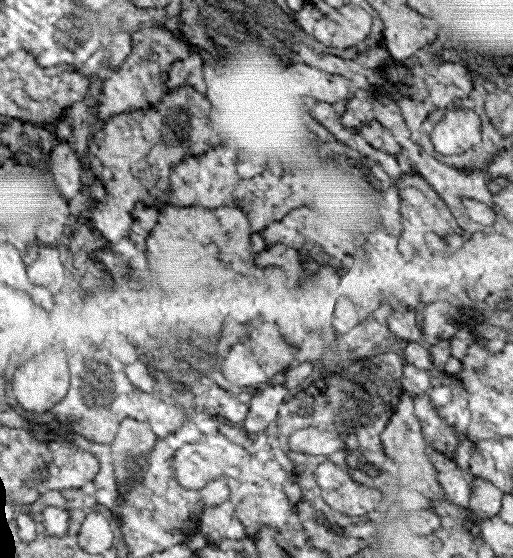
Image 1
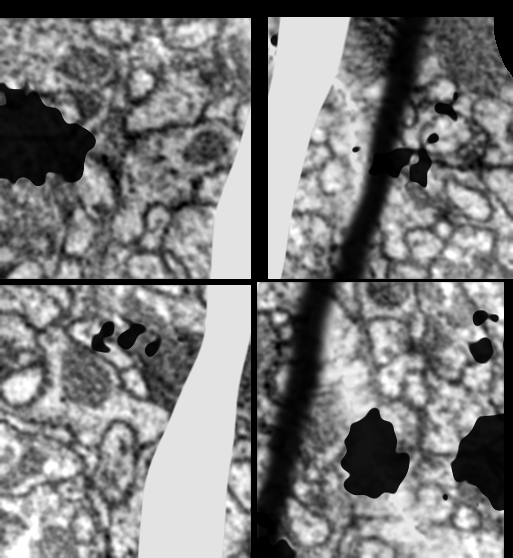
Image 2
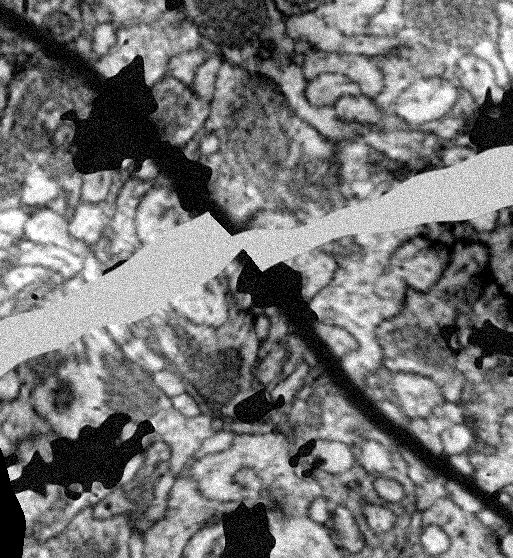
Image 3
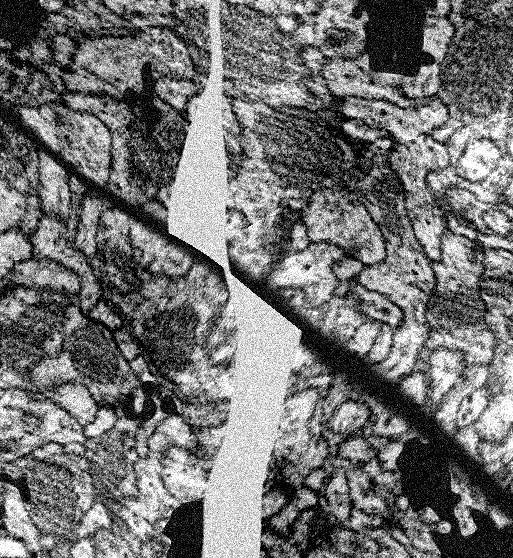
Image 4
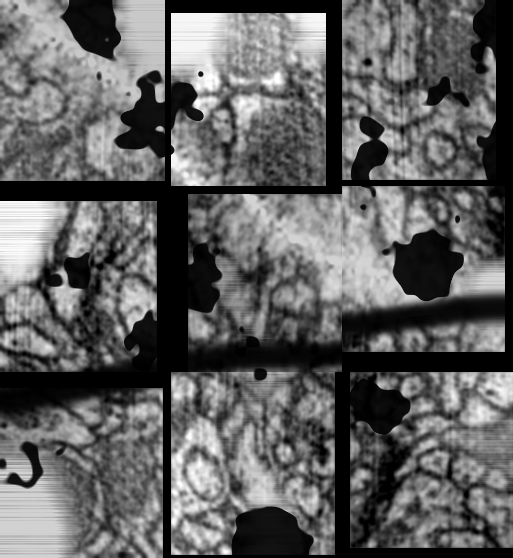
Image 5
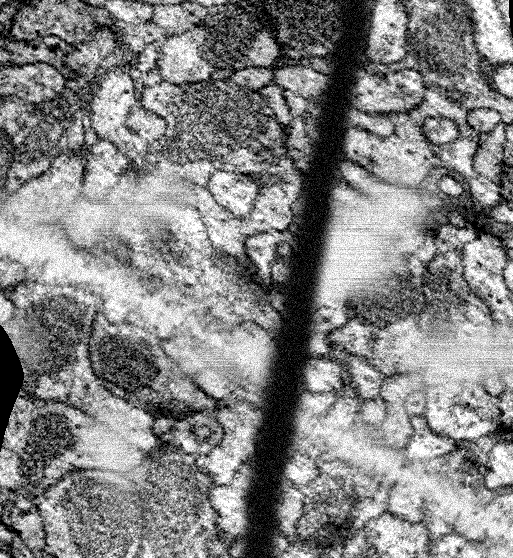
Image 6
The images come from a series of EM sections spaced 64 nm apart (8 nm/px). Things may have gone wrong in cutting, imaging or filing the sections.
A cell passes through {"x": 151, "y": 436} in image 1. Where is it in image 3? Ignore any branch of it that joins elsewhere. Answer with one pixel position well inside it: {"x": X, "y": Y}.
{"x": 145, "y": 495}

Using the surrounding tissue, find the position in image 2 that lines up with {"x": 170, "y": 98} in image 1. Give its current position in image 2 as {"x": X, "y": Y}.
{"x": 197, "y": 128}

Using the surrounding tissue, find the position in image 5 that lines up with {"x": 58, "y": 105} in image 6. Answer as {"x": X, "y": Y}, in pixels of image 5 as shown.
{"x": 55, "y": 128}

